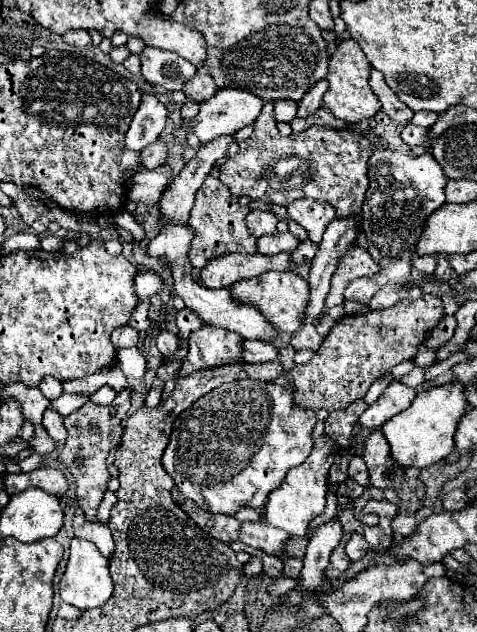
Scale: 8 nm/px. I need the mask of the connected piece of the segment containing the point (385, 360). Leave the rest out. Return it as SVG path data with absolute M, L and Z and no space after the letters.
M422 294L416 300L402 300L384 310L342 316L320 344L320 350L306 364L296 364L286 378L294 384L294 406L302 410L342 410L354 400L366 396L372 382L386 376L396 364L414 360L418 346L424 344L426 332L444 318L442 300L434 294Z

